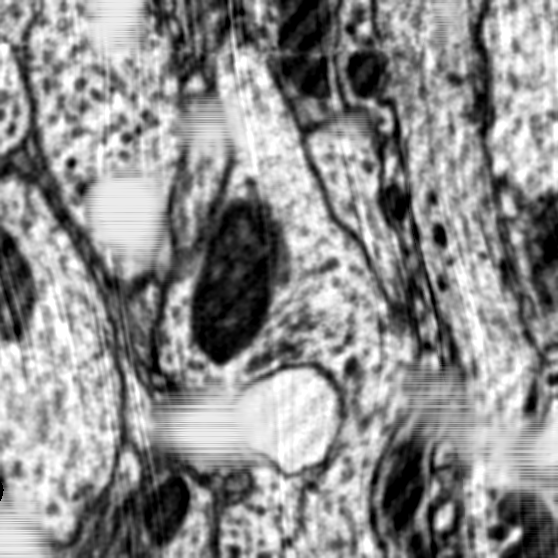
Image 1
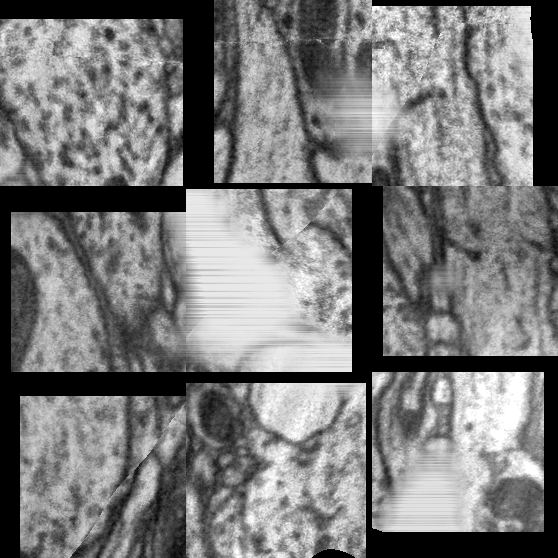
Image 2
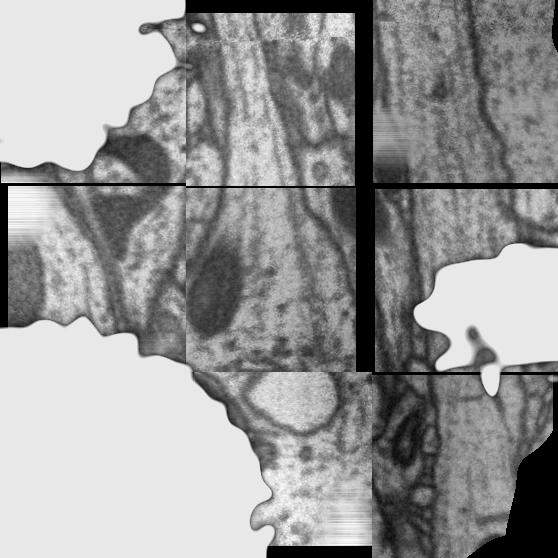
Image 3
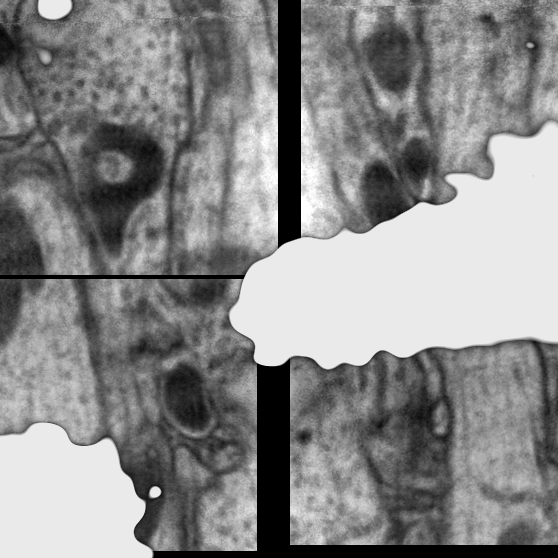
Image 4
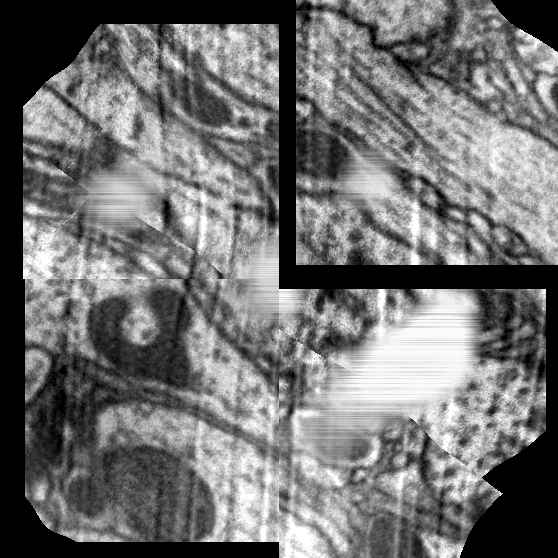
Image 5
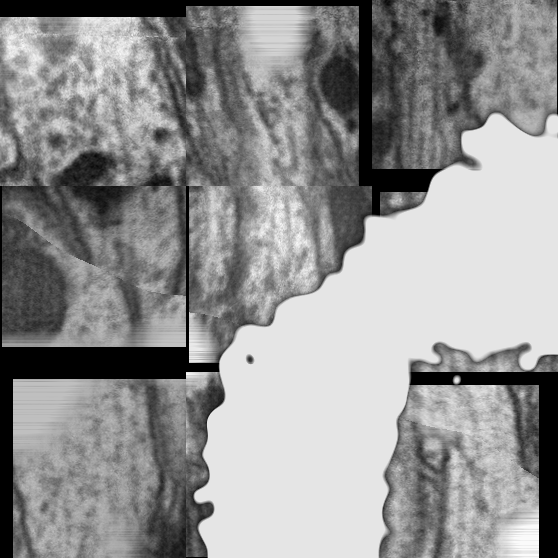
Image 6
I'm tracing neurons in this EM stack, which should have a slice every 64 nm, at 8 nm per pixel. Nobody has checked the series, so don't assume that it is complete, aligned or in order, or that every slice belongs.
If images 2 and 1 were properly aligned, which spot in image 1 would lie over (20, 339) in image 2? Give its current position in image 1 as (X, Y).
(28, 318)

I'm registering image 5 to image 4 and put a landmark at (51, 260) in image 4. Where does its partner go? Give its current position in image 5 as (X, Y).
(166, 442)

